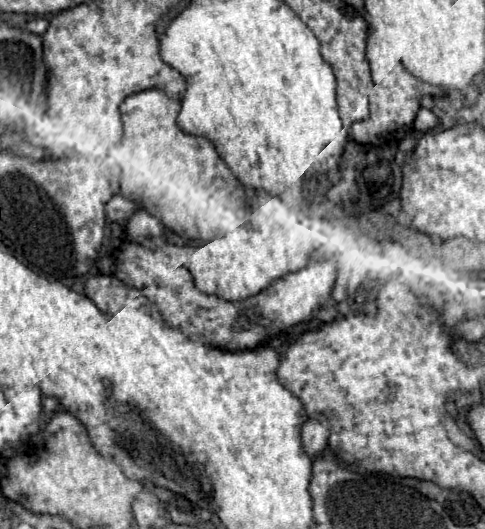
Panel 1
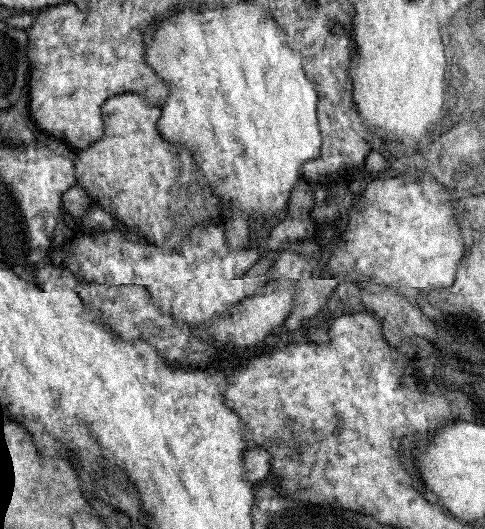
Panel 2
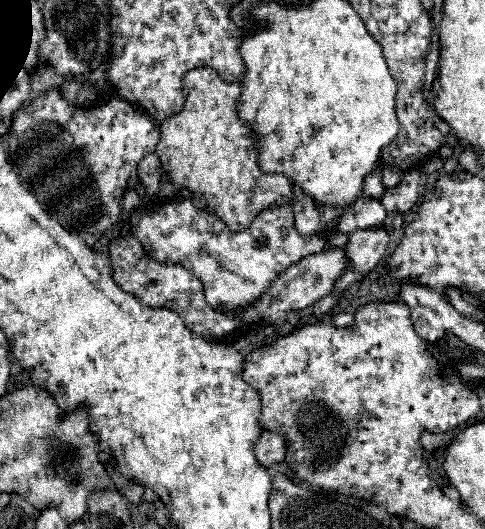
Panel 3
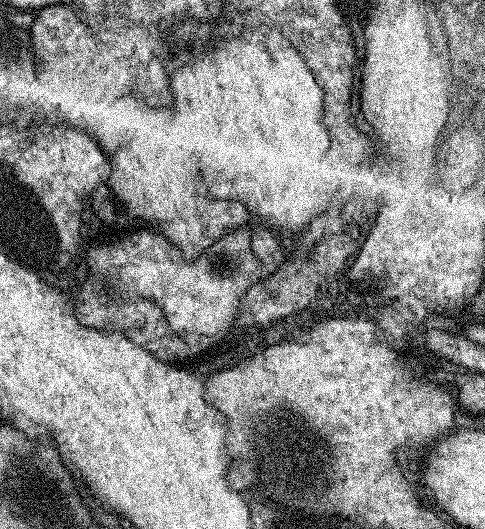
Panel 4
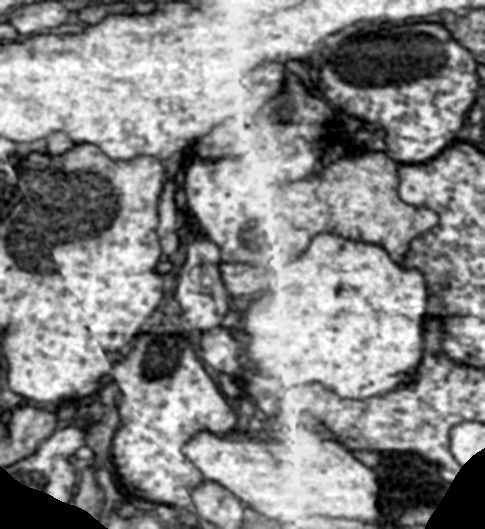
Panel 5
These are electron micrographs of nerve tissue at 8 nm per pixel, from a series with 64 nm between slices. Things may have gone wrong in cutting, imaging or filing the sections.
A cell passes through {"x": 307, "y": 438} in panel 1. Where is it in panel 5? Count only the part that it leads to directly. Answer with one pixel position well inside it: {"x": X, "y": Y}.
{"x": 58, "y": 143}

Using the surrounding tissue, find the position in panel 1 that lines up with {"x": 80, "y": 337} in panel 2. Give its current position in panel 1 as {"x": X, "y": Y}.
{"x": 127, "y": 324}

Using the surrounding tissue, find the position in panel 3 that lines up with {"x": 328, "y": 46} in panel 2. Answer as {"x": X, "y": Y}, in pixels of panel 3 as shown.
{"x": 411, "y": 35}

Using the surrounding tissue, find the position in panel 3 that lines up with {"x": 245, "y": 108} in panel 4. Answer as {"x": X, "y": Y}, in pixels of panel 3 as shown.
{"x": 317, "y": 92}

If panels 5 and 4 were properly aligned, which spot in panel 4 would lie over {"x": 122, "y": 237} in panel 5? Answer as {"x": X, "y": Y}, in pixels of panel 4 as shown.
{"x": 285, "y": 380}

